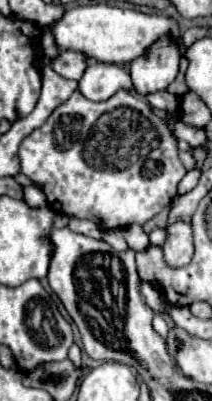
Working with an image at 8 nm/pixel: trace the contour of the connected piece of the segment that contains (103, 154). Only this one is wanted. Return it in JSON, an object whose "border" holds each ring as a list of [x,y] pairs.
{"border":[[[119,89],[107,101],[89,101],[75,91],[61,103],[51,117],[27,135],[19,147],[21,173],[25,173],[45,195],[55,213],[75,215],[79,219],[97,219],[101,229],[123,229],[131,223],[147,223],[177,195],[177,185],[187,169],[177,157],[177,139],[167,129],[165,121],[127,89]]]}

